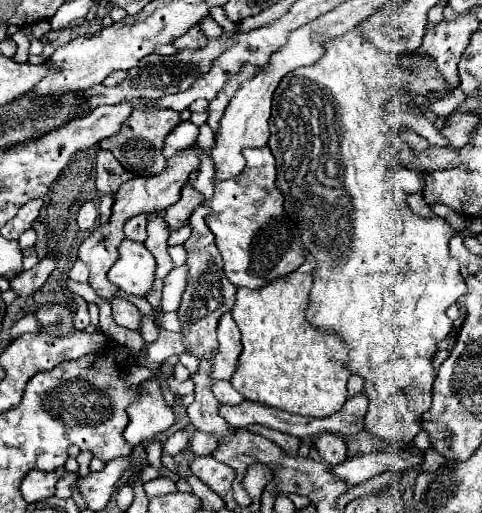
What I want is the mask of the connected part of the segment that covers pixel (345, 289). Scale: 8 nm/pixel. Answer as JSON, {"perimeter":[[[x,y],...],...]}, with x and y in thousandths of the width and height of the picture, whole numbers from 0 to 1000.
{"perimeter":[[[730,57],[726,68],[710,68],[705,76],[672,76],[672,68],[656,68],[656,76],[664,76],[664,84],[672,84],[672,111],[643,127],[643,131],[622,131],[606,142],[598,142],[577,173],[568,177],[568,201],[564,201],[564,240],[560,240],[560,275],[556,287],[564,290],[564,302],[573,306],[573,326],[577,326],[577,345],[573,345],[573,365],[585,372],[589,380],[589,404],[593,415],[606,423],[614,423],[614,435],[627,450],[627,470],[635,474],[639,489],[647,493],[656,520],[647,528],[651,540],[651,556],[647,556],[647,571],[643,571],[643,591],[639,591],[639,622],[647,634],[656,637],[672,637],[672,641],[689,641],[697,653],[705,653],[714,661],[714,669],[722,673],[722,719],[739,731],[755,735],[755,766],[763,774],[763,805],[759,805],[759,836],[772,840],[776,848],[793,852],[793,856],[809,856],[817,864],[851,864],[859,856],[859,848],[876,836],[876,805],[892,797],[896,786],[896,747],[900,747],[900,715],[896,715],[896,696],[909,684],[905,669],[913,669],[917,661],[929,657],[934,641],[938,641],[938,626],[925,618],[925,602],[934,595],[942,595],[950,587],[954,575],[967,571],[967,552],[954,536],[954,517],[950,505],[934,497],[929,489],[929,470],[942,462],[942,446],[938,439],[917,427],[917,423],[859,423],[859,415],[851,411],[842,388],[846,376],[826,361],[822,353],[822,333],[813,329],[822,322],[826,310],[826,294],[813,298],[813,283],[817,279],[834,279],[834,271],[809,271],[809,251],[813,244],[801,236],[801,228],[809,224],[809,216],[797,209],[805,197],[822,193],[817,185],[834,189],[834,205],[838,216],[859,220],[867,228],[896,220],[888,209],[905,197],[896,193],[896,177],[913,177],[913,170],[921,170],[921,154],[913,154],[913,138],[905,138],[905,123],[896,123],[896,115],[888,115],[888,107],[863,107],[863,103],[797,103],[797,99],[780,99],[780,92],[772,92],[772,84],[763,84],[763,76],[755,76],[755,68],[747,68],[747,57]]]}

